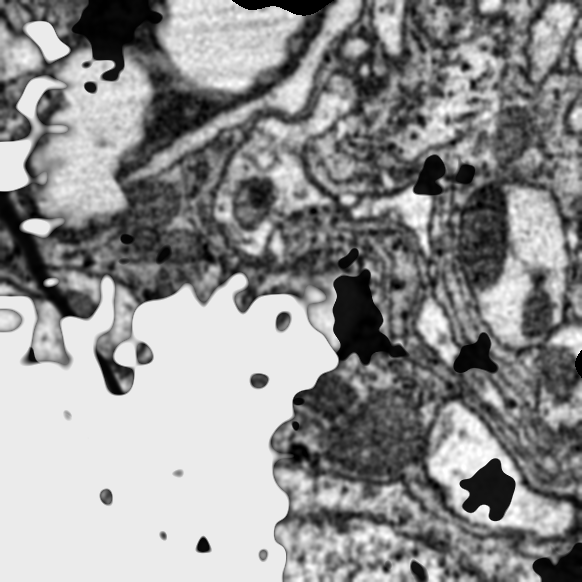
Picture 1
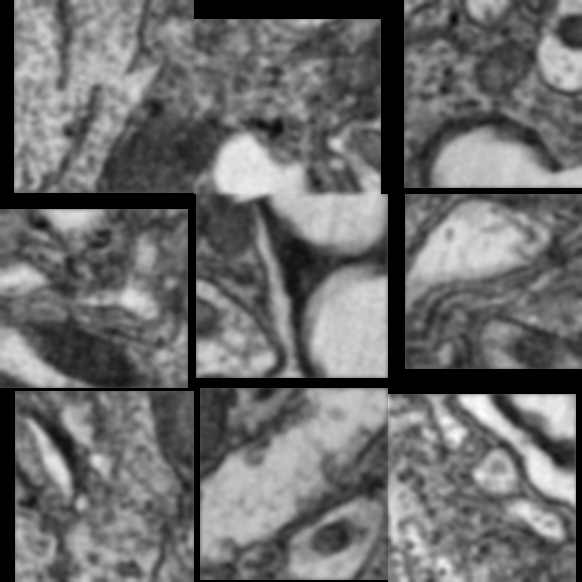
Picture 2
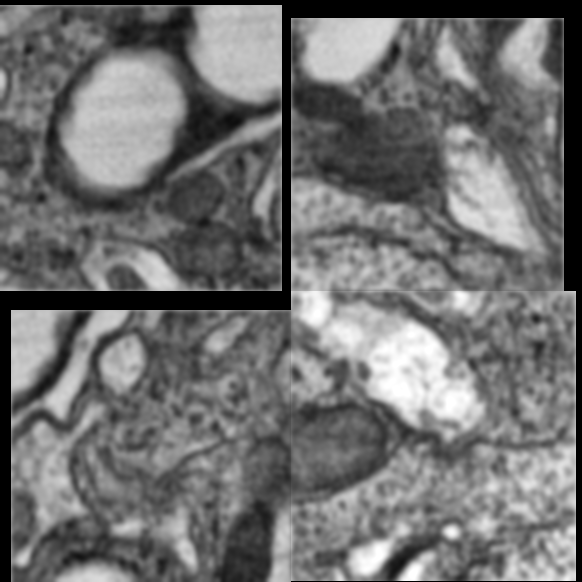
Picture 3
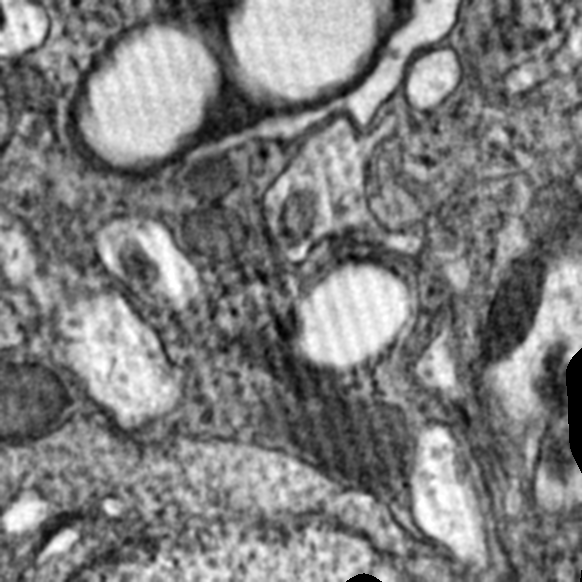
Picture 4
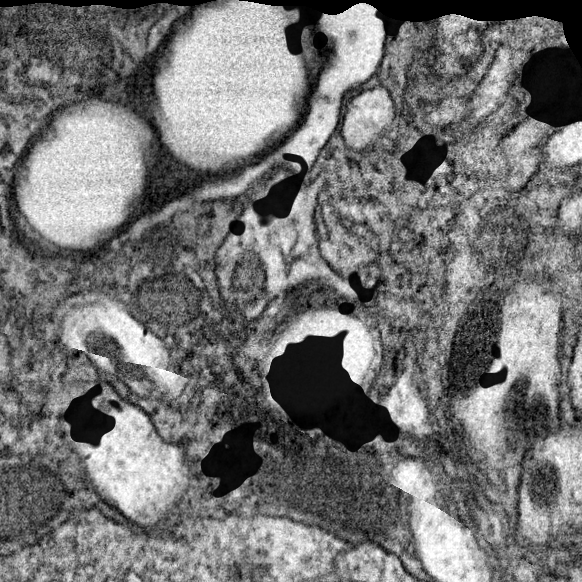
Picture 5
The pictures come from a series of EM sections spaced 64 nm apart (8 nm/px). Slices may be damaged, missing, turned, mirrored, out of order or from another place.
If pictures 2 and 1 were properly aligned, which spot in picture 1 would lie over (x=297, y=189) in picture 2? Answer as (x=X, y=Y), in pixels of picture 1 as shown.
(x=313, y=276)

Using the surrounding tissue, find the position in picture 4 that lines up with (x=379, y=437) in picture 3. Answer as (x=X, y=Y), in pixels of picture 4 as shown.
(x=58, y=400)

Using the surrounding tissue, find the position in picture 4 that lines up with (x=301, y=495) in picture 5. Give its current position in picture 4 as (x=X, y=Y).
(x=298, y=431)

